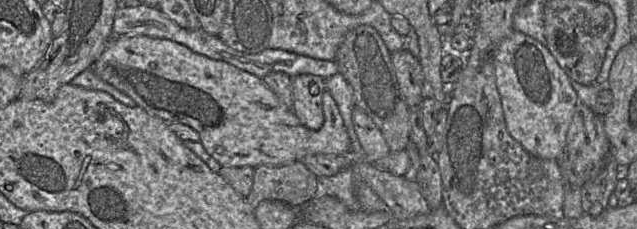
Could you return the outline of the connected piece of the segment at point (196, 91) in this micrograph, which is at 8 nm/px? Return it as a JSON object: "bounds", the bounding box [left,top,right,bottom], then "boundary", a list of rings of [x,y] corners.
{"bounds":[92,36,351,168],"boundary":[[[112,36],[92,71],[103,81],[131,97],[136,105],[167,123],[180,123],[197,131],[206,152],[221,166],[256,168],[301,162],[312,154],[348,155],[351,141],[338,107],[325,90],[322,94],[324,123],[318,131],[303,126],[259,77],[224,61],[210,59],[180,43],[148,36]]]}

